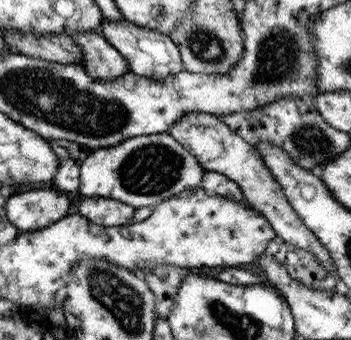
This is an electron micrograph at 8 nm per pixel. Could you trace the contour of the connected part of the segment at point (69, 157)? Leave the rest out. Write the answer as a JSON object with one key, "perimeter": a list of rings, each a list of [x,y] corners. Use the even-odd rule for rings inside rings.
{"perimeter":[[[50,139],[47,143],[57,156],[57,171],[52,180],[55,190],[63,193],[77,191],[79,165],[91,149],[65,139]]]}

